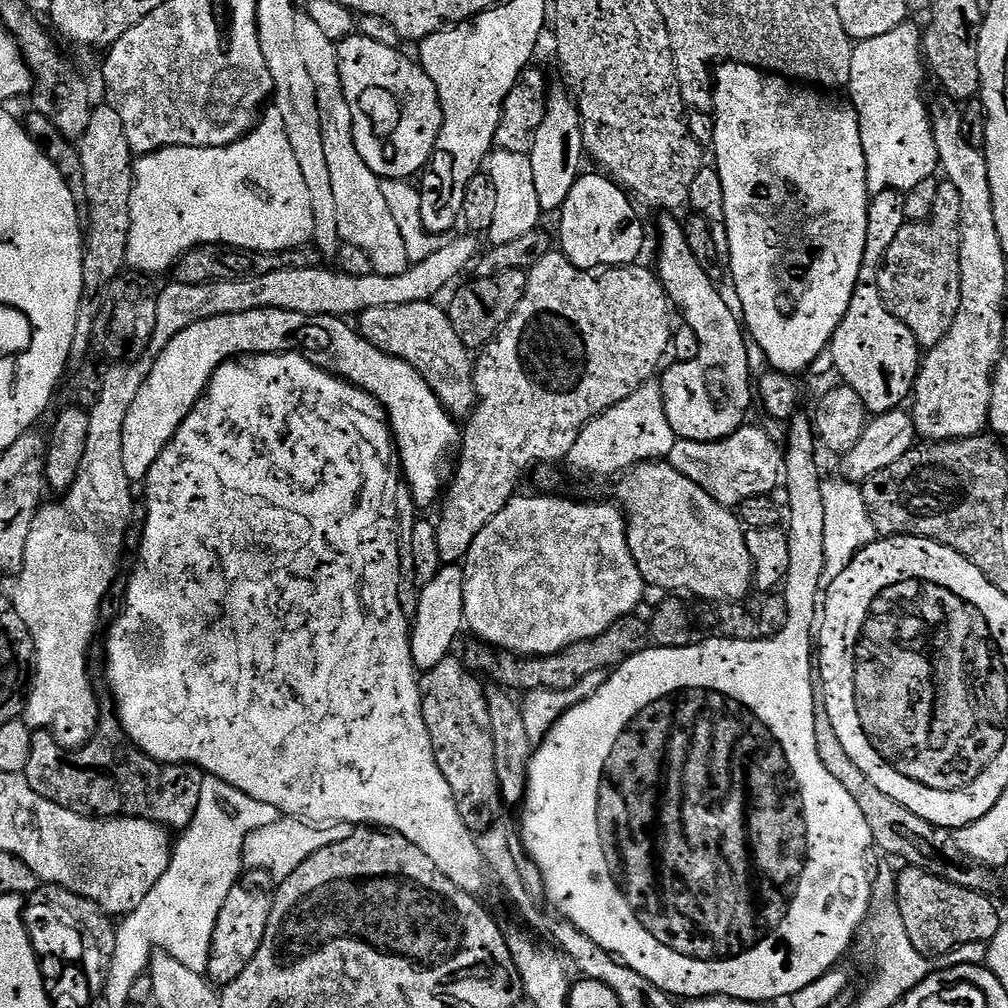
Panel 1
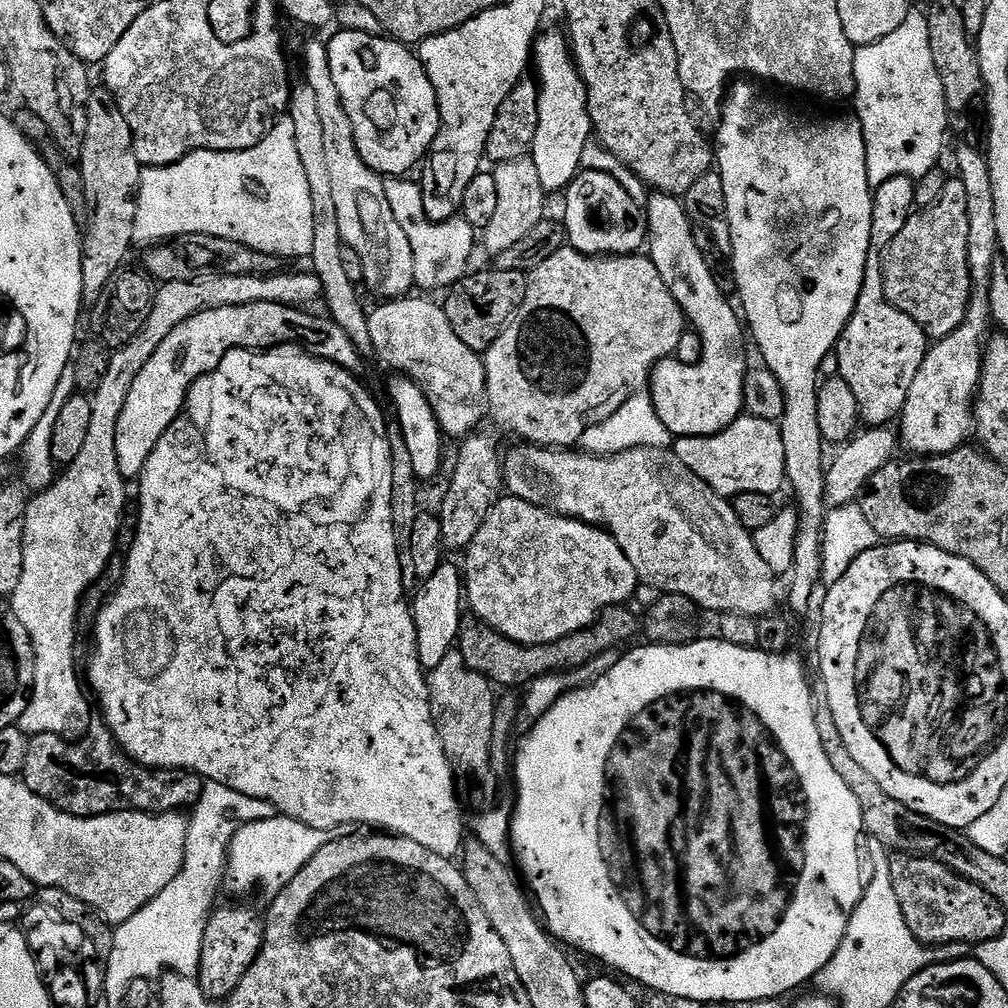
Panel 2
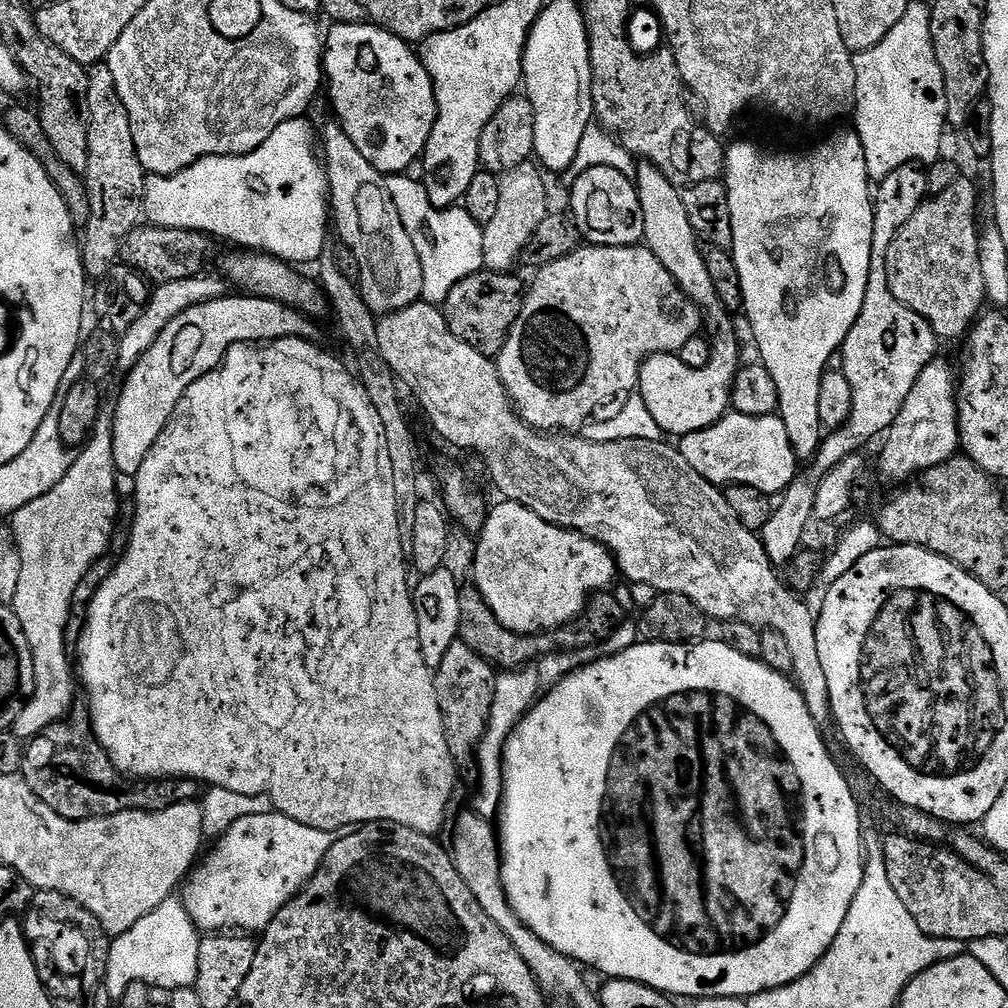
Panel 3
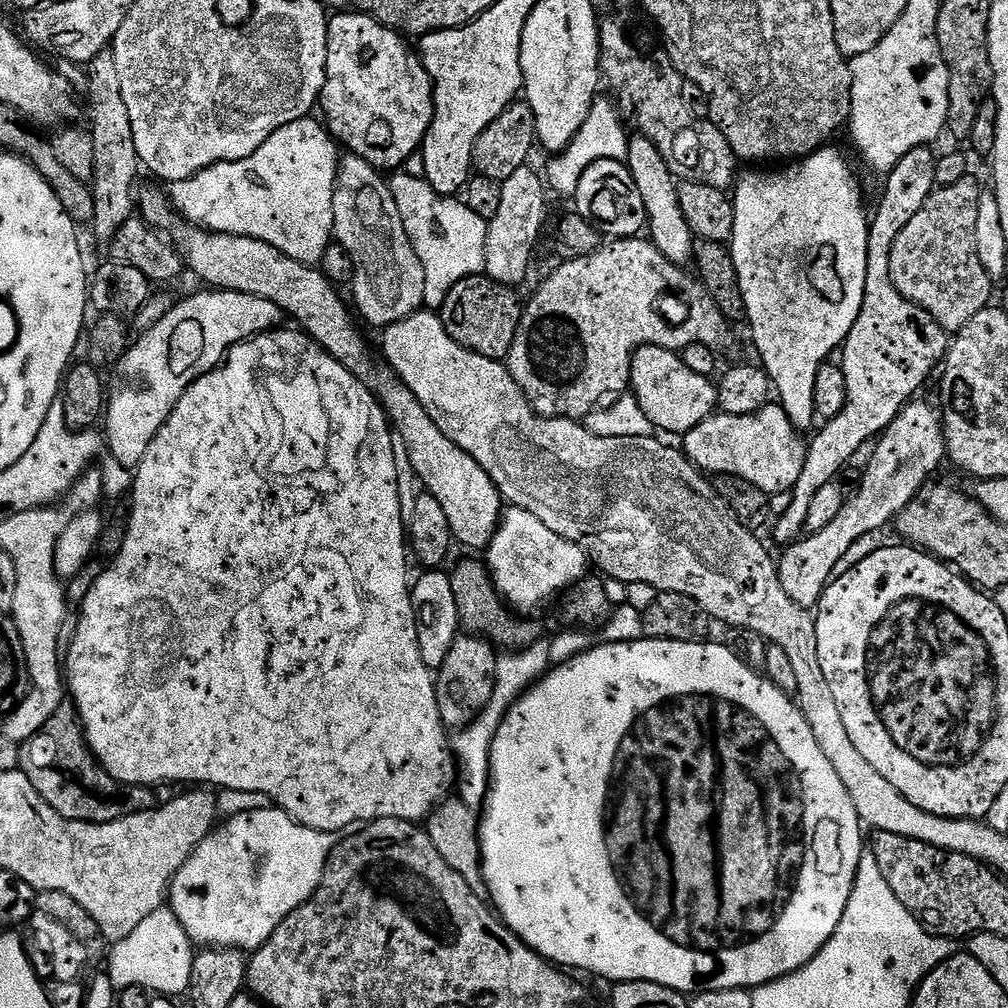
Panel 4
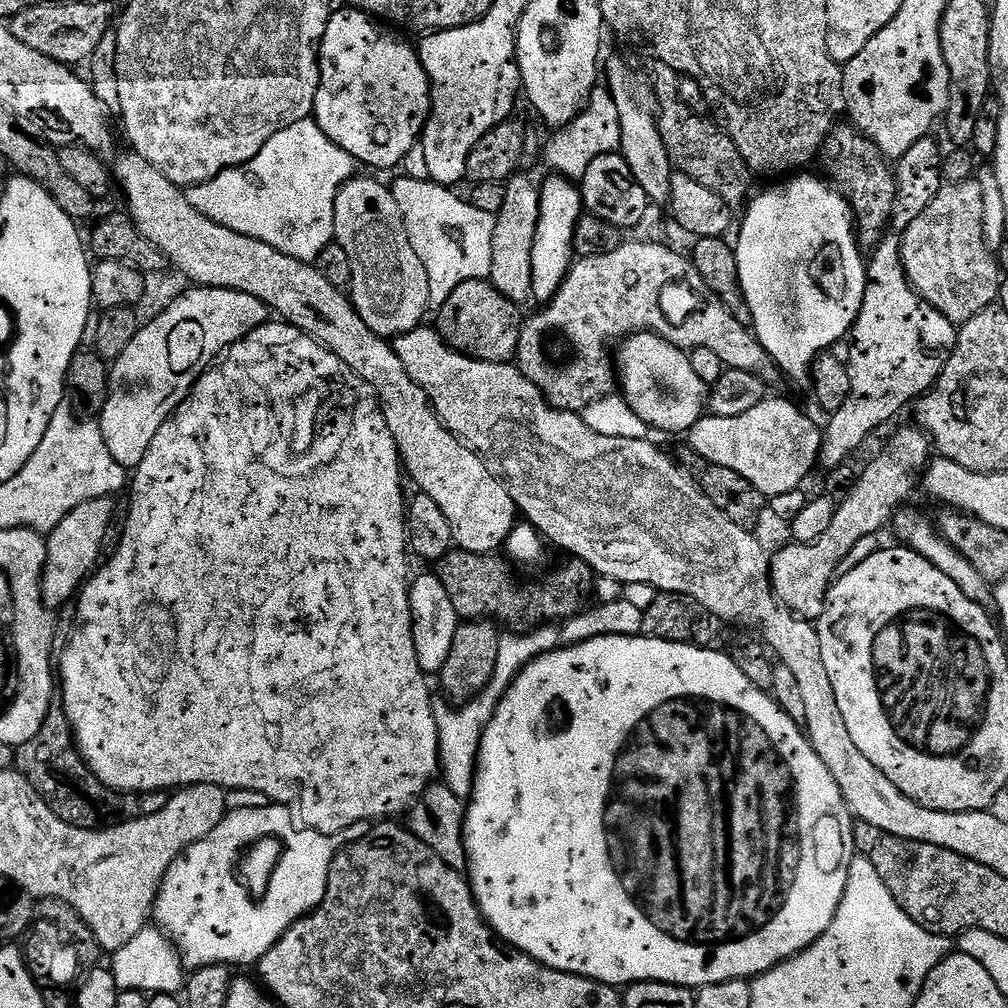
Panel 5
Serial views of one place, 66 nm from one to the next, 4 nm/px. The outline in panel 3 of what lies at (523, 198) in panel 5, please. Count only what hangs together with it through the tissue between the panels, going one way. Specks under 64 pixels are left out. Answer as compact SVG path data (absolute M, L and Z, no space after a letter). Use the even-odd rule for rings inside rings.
M529 162L500 176L498 207L494 219L483 225L482 254L484 268L489 272L512 272L521 259L531 236L550 213L548 188L544 185L545 173L535 163Z

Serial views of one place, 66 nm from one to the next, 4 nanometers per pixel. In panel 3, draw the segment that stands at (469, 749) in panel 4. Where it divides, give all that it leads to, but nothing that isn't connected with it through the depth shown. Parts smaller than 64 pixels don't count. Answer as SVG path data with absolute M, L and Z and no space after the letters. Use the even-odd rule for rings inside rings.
M532 664L521 669L503 671L496 677L490 722L474 761L475 767L480 767L480 781L476 784L477 792L472 796L470 808L482 818L495 821L501 815L504 803L504 747L512 739L512 729L516 727L518 718L535 705L541 690L538 669Z

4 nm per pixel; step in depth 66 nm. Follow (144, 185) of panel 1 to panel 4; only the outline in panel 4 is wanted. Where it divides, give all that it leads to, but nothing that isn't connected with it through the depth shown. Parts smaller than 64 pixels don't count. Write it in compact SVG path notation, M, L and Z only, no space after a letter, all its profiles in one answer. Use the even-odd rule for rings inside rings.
M305 118L300 121L291 122L288 126L283 126L276 133L270 135L270 138L260 149L254 154L250 154L248 158L242 161L222 161L216 165L204 169L196 176L186 181L178 181L171 185L170 203L177 213L185 221L191 222L197 226L203 226L209 232L221 232L222 234L234 234L235 236L245 236L246 238L258 238L258 242L266 242L270 246L274 246L274 250L282 250L282 254L286 254L290 258L294 258L298 262L309 266L319 265L320 259L326 253L328 245L333 243L334 229L332 226L332 199L334 198L334 190L336 189L336 170L340 166L341 157L336 156L336 148L338 144L330 135L327 127L319 119Z

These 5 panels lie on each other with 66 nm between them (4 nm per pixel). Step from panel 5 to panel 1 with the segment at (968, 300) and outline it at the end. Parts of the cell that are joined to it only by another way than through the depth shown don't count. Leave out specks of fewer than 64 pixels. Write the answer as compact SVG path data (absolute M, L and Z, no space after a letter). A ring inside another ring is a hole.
M947 182L937 186L934 208L924 221L905 222L898 230L890 250L886 250L878 274L882 302L916 335L921 349L933 348L954 326L954 314L962 298L960 273L960 223L962 197L958 189Z

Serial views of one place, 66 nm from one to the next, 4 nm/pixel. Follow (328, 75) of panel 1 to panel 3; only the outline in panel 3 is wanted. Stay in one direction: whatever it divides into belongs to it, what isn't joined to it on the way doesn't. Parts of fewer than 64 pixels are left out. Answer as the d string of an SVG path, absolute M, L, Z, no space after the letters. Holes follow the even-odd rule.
M331 122L324 128L324 156L322 163L328 173L328 191L330 193L330 212L334 217L334 228L340 231L339 243L354 252L358 258L358 287L366 306L377 317L385 316L398 310L406 310L406 306L417 303L422 297L422 262L418 262L418 250L414 250L414 242L410 242L410 234L406 234L406 226L402 222L400 212L396 209L396 200L390 189L384 185L385 177L362 154L358 146L350 142L350 134L338 123Z

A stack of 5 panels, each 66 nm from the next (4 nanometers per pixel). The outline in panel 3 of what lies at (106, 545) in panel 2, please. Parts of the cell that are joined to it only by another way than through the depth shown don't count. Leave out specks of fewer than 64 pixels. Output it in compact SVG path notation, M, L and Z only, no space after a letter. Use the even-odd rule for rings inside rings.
M101 407L88 443L75 453L62 482L58 482L54 490L42 494L42 498L34 498L34 502L22 506L22 510L10 518L22 558L22 579L18 582L14 611L18 622L22 622L26 642L30 642L36 683L31 700L22 714L18 714L14 725L16 737L25 742L65 719L74 707L72 699L76 696L77 685L70 659L70 640L68 644L68 617L73 613L74 589L92 563L109 551L116 517L122 507L122 497L116 493L118 473L114 462L113 430L113 409Z

